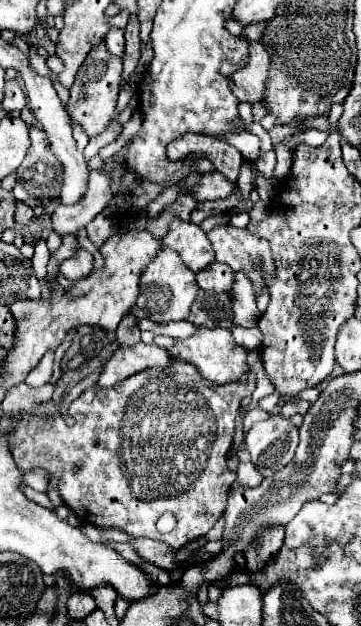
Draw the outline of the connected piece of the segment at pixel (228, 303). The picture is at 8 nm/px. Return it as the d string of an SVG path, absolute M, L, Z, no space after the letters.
M200 290L194 304L190 306L190 318L194 326L204 328L230 328L232 326L232 300L228 294L216 294L216 292L204 292Z

